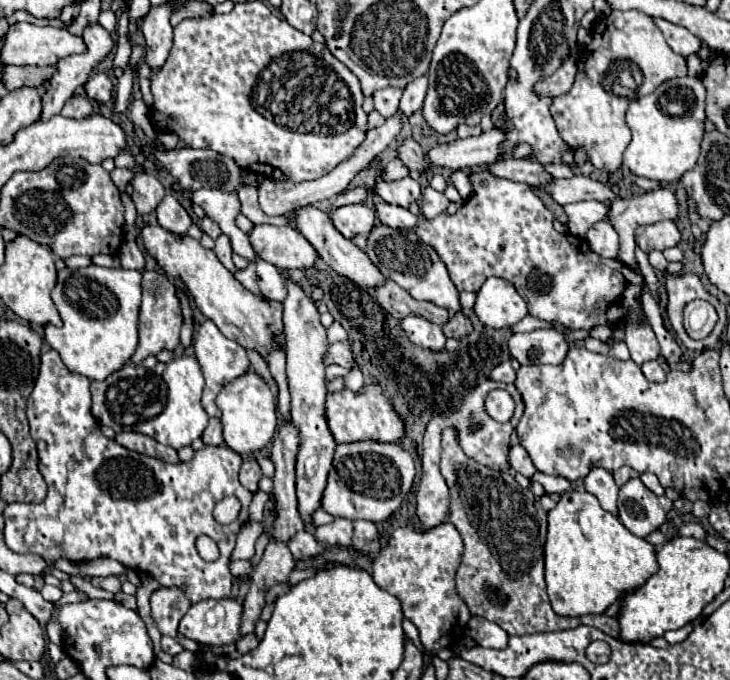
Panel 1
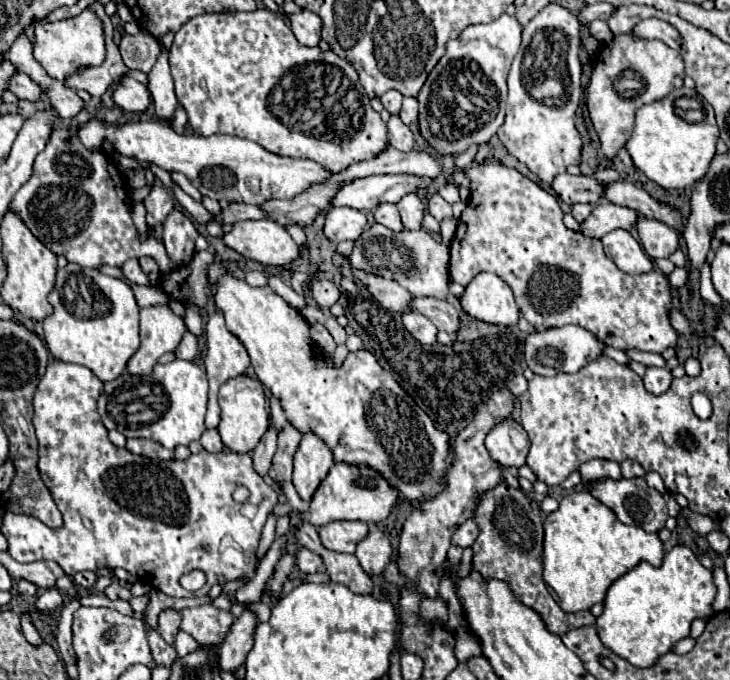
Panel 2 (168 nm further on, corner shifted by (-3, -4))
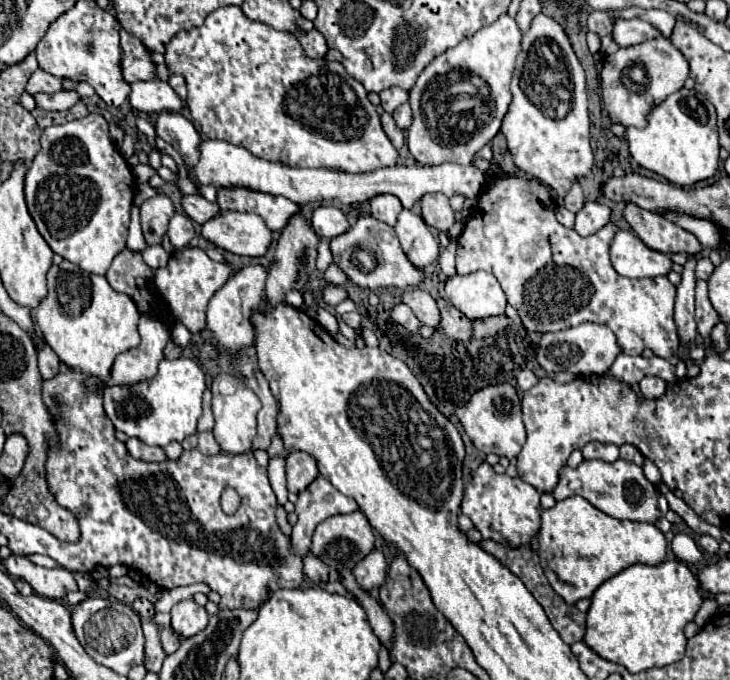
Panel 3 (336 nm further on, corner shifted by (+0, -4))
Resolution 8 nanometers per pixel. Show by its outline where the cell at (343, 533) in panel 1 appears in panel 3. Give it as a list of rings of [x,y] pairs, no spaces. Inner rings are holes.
[[[355,511],[349,515],[335,515],[321,521],[313,533],[311,553],[333,569],[343,569],[343,567],[353,569],[369,551],[373,551],[373,547],[375,547],[373,527],[369,525],[367,517],[361,511]]]

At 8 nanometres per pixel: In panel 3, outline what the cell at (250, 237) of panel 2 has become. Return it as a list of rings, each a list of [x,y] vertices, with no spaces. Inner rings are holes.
[[[225,211],[225,215],[209,219],[201,235],[221,249],[247,257],[263,257],[273,241],[273,231],[257,213],[237,211]]]

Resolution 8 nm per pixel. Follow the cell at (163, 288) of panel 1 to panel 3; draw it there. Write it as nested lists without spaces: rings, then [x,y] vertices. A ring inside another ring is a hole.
[[[143,313],[139,321],[139,335],[139,347],[129,349],[115,359],[111,379],[107,383],[129,385],[141,379],[151,379],[157,373],[157,365],[165,357],[163,351],[171,339],[171,323],[165,315],[155,317]]]

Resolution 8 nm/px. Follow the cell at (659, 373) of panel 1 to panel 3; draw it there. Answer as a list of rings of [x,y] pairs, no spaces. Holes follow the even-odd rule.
[[[643,377],[643,379],[639,381],[639,389],[641,389],[643,397],[655,399],[655,397],[659,397],[659,395],[665,393],[667,385],[665,385],[665,381],[659,379],[659,377]]]

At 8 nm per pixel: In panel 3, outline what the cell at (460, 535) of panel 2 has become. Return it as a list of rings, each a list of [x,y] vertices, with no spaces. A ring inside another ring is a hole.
[[[483,463],[473,471],[469,485],[465,487],[465,497],[461,503],[461,511],[473,521],[473,525],[481,531],[483,539],[493,539],[497,543],[519,547],[531,543],[541,525],[541,493],[525,483],[523,479],[513,479],[509,475],[499,475],[493,471],[489,463]]]

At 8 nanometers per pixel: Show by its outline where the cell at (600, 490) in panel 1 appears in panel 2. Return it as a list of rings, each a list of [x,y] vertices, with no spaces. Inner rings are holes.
[[[590,459],[588,463],[580,465],[580,475],[582,479],[594,481],[594,479],[604,479],[604,477],[612,477],[612,479],[620,479],[620,463],[610,461],[610,459]]]

